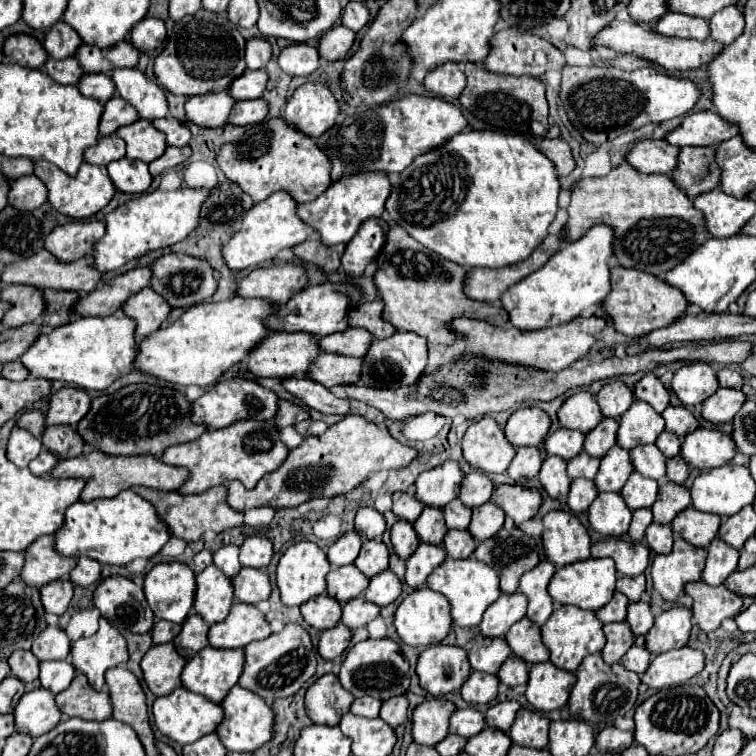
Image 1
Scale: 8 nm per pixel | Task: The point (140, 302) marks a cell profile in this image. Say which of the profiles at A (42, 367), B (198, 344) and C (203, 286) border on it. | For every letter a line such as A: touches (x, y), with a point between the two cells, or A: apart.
A: touches (131, 319)
B: touches (150, 333)
C: touches (161, 295)

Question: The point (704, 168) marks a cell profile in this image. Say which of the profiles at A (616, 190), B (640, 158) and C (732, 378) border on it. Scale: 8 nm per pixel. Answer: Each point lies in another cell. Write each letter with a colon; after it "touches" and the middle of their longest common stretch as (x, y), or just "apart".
A: touches (679, 188)
B: touches (676, 162)
C: apart

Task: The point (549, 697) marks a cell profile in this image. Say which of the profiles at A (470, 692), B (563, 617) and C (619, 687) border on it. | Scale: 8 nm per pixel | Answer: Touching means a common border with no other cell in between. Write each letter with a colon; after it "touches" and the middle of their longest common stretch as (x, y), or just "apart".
A: apart
B: touches (560, 668)
C: touches (572, 688)

